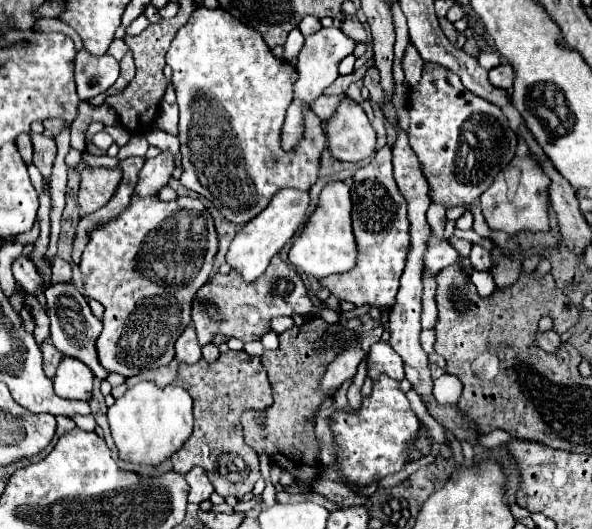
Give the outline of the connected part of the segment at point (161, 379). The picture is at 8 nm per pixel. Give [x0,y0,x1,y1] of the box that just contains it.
[125,359,179,388]

